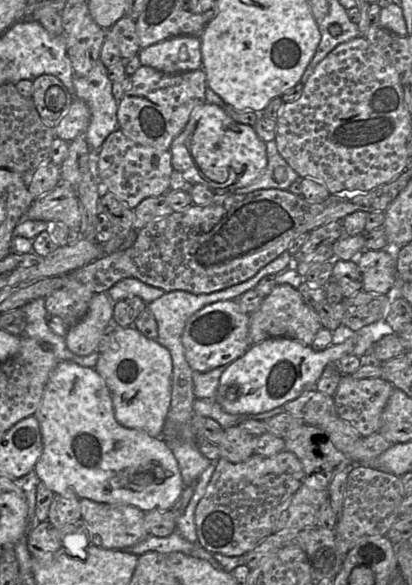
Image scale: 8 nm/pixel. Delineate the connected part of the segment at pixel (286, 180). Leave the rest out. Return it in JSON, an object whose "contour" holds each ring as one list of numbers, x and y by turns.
{"contour":[[275,140,266,143,267,166,260,177,252,184,238,188,232,193,248,194,261,189,288,190,289,186,297,180,299,175,286,162,277,149]]}

